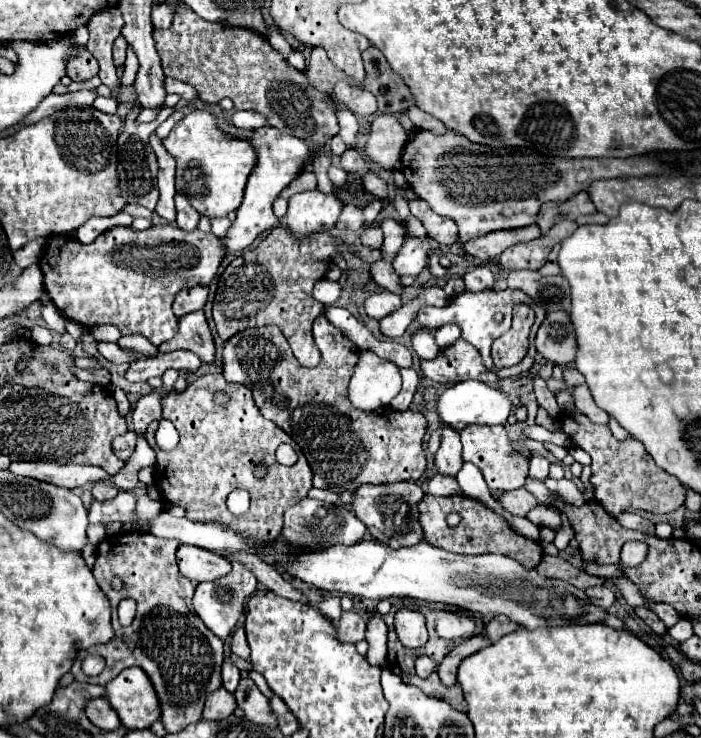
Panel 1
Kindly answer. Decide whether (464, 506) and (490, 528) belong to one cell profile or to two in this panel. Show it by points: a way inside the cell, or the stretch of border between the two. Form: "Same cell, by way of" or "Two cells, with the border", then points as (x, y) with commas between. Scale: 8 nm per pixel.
Same cell, by way of (479, 507)

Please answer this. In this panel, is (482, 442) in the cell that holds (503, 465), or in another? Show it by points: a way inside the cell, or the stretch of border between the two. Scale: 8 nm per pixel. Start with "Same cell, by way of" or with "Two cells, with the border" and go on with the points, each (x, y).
Same cell, by way of (490, 454)

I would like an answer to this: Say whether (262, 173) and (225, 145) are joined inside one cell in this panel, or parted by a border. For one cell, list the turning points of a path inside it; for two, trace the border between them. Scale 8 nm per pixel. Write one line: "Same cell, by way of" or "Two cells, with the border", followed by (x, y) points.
Two cells, with the border (237, 212), (238, 207), (242, 204), (248, 177), (255, 165), (255, 151), (247, 140)

